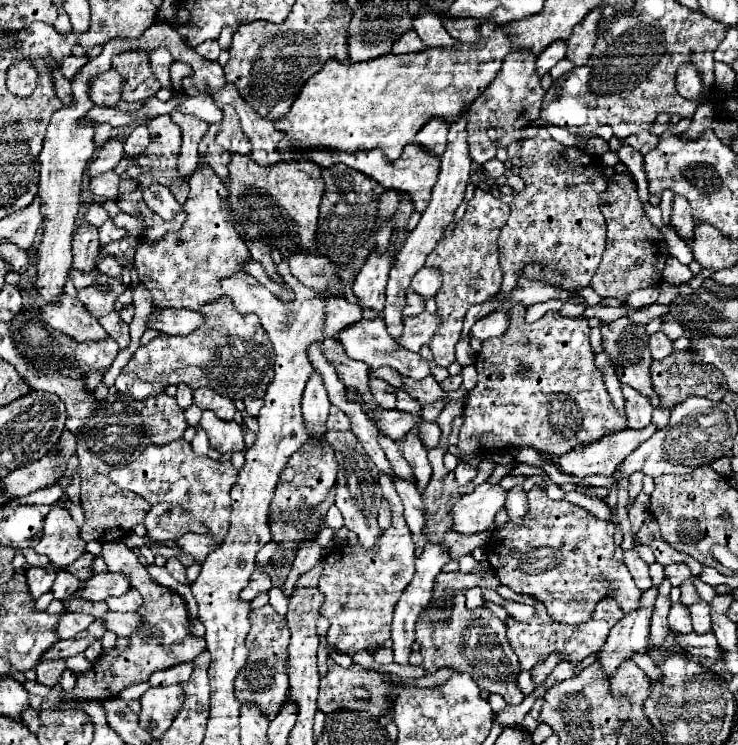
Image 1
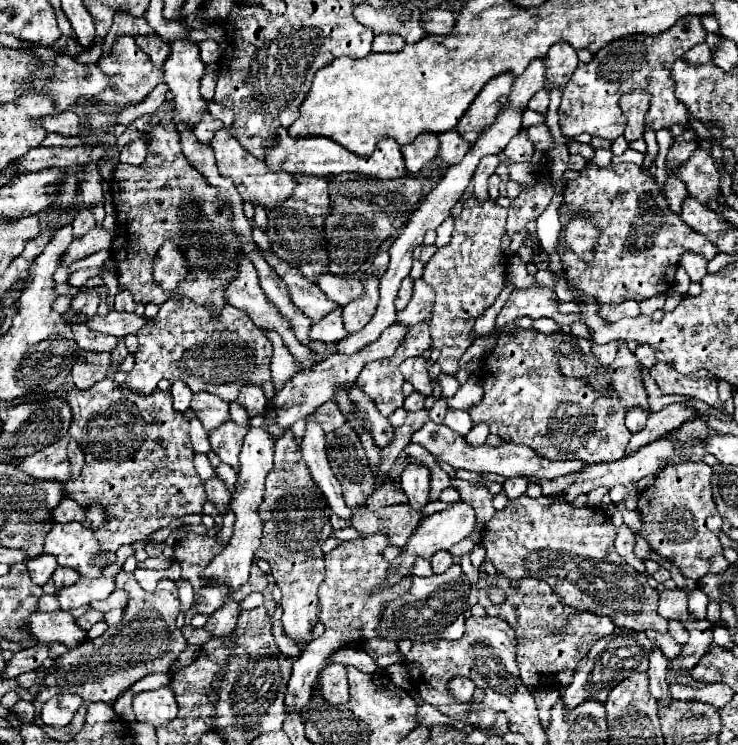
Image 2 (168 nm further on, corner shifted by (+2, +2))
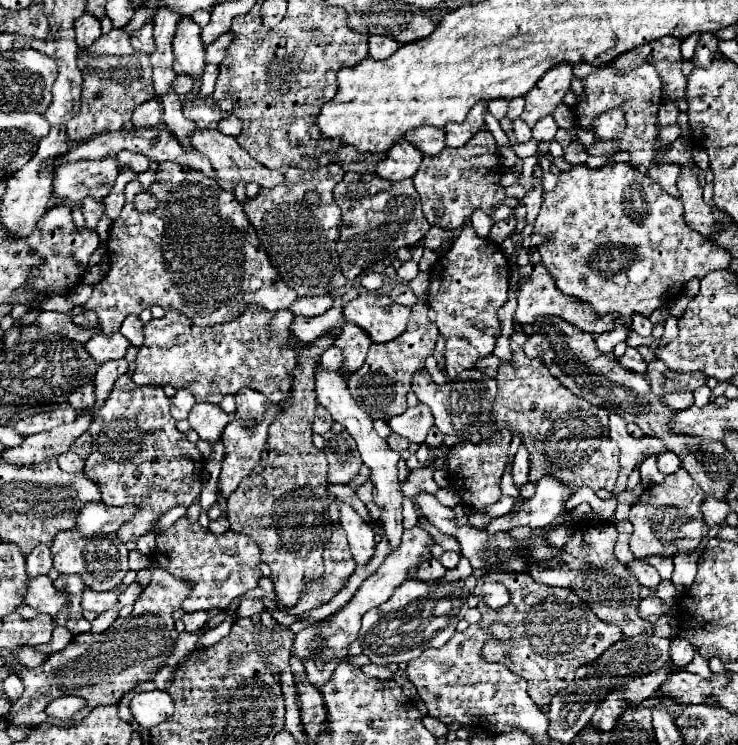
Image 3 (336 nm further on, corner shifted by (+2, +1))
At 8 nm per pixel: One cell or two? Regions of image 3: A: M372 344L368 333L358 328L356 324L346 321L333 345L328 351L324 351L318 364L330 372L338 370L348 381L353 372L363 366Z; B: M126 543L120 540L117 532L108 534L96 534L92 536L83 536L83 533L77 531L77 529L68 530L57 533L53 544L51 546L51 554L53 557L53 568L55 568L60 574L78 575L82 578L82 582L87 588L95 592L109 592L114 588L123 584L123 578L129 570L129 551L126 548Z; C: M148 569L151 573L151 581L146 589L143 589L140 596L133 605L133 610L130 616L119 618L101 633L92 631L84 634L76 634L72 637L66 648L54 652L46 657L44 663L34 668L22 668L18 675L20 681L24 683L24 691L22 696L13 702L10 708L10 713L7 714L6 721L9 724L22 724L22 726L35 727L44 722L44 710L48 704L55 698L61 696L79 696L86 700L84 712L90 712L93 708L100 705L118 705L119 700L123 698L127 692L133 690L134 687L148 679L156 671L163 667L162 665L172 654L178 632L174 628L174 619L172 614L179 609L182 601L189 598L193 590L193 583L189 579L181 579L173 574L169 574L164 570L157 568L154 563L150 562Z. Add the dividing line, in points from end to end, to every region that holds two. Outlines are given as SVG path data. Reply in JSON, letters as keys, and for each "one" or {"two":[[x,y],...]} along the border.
{"A":{"two":[[333,345],[342,353],[342,363],[338,370]]},"B":"one","C":"one"}

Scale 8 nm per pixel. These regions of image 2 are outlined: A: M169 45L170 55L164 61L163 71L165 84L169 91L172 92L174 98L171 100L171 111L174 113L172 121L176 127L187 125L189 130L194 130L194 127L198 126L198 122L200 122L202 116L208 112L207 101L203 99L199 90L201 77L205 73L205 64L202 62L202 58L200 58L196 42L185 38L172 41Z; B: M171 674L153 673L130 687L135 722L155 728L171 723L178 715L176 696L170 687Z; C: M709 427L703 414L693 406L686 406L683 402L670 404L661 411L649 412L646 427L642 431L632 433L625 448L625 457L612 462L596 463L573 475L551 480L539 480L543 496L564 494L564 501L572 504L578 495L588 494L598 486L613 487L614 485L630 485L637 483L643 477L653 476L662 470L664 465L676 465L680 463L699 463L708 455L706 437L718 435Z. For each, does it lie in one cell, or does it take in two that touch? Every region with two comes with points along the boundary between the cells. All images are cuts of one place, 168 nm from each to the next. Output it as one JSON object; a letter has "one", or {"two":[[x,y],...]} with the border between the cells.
{"A":"one","B":{"two":[[168,685],[137,692],[133,695]]},"C":{"two":[[698,413],[677,429],[670,430],[625,456]]}}

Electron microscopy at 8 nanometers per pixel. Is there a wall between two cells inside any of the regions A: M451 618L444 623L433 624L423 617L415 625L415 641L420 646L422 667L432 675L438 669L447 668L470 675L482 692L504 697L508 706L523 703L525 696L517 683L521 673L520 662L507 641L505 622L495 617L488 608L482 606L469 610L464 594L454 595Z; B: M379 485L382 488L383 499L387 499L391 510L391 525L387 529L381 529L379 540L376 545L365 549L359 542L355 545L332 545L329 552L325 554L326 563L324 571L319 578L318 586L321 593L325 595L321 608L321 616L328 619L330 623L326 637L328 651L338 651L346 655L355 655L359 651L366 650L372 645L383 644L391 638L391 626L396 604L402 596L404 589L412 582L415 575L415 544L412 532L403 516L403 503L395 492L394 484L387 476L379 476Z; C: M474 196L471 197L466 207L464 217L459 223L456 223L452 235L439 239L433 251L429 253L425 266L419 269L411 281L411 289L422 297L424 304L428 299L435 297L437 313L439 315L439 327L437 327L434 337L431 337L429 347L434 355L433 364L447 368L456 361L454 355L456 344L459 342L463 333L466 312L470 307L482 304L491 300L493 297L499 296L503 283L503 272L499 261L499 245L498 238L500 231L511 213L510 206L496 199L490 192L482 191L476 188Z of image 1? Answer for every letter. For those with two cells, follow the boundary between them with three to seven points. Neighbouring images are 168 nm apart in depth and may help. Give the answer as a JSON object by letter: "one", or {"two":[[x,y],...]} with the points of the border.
{"A":"one","B":"one","C":{"two":[[424,266],[433,267],[442,276],[441,285],[435,296]]}}

